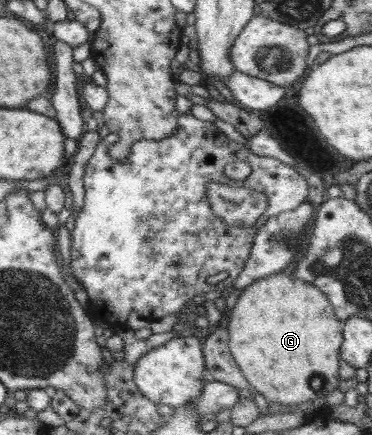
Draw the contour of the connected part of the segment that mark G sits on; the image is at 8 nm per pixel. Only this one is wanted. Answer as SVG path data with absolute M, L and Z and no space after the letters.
M280 272L241 291L228 322L229 350L256 392L269 402L297 407L339 388L343 323L314 284Z

